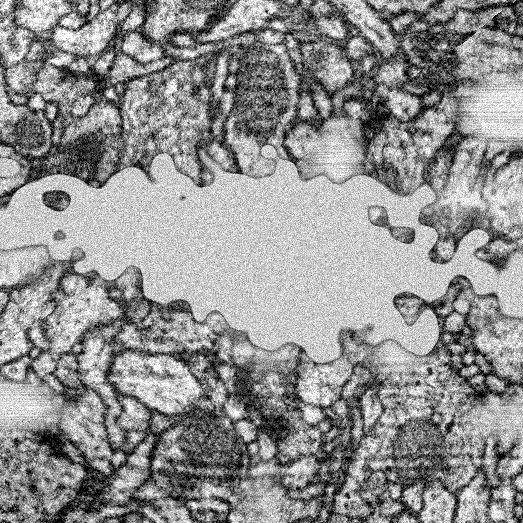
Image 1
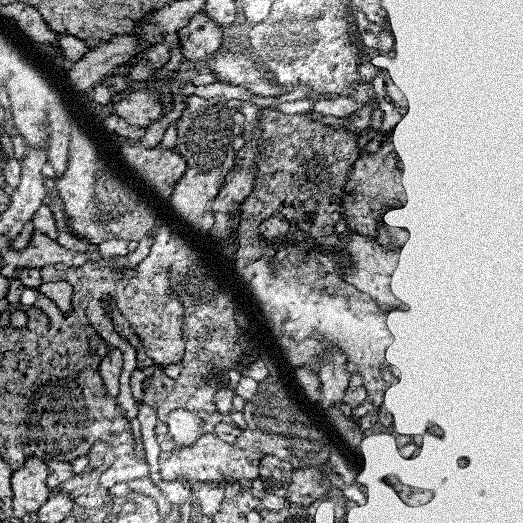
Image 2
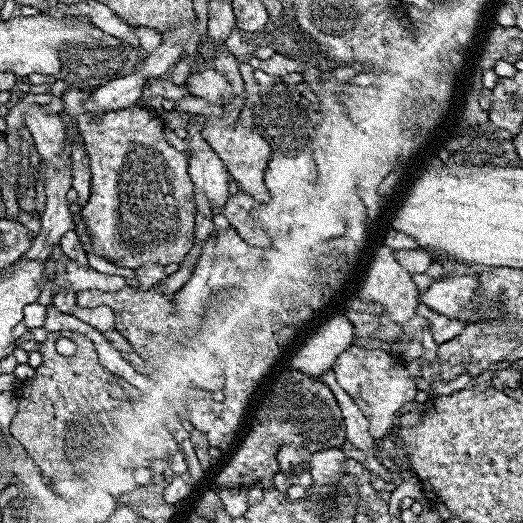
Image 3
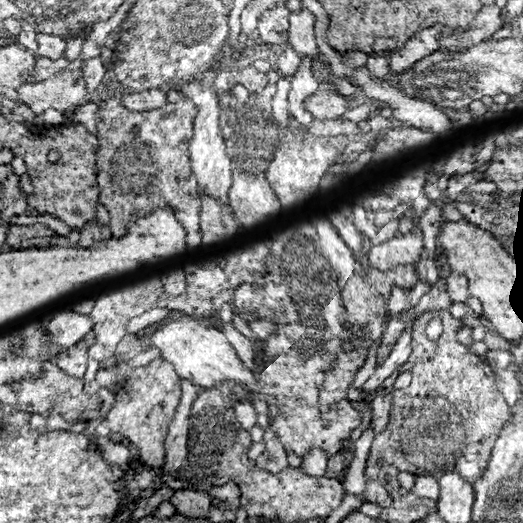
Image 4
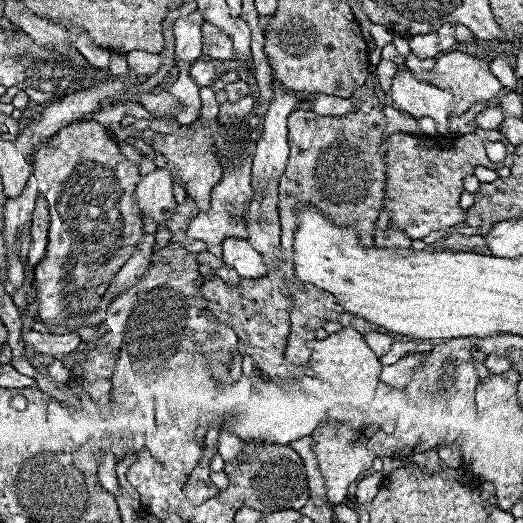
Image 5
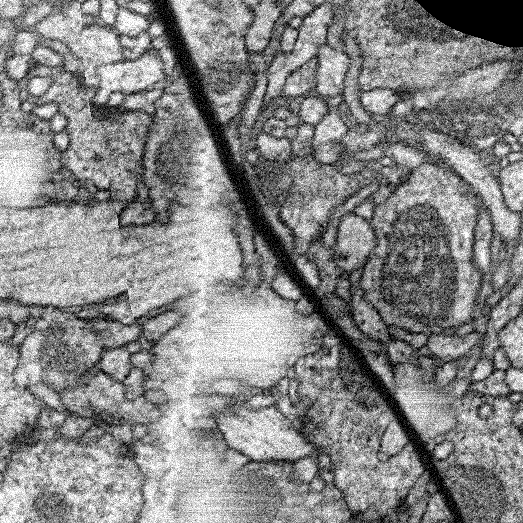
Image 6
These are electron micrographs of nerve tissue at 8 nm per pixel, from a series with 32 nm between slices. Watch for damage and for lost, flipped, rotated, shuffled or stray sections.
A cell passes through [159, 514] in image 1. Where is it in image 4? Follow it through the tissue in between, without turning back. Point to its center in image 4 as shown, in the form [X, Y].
[189, 504]

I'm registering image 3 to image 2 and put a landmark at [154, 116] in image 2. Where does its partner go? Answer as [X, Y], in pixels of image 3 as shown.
[228, 96]

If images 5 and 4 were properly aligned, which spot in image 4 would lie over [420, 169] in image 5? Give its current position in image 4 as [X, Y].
[62, 156]

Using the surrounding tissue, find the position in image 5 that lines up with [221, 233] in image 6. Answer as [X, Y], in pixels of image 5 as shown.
[305, 232]

